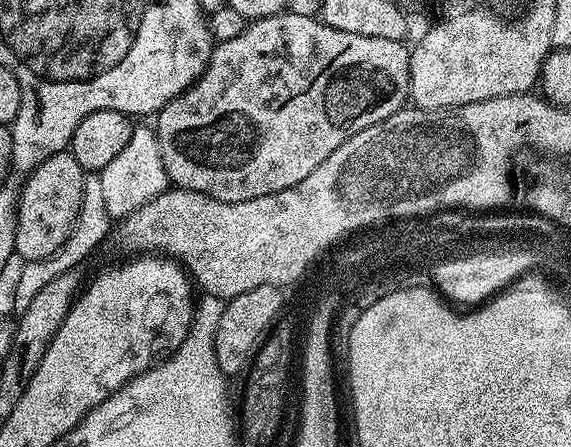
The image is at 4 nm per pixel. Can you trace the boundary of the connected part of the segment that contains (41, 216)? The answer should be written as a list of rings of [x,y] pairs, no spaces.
[[[68,150],[55,152],[33,172],[27,173],[24,187],[20,190],[16,235],[16,256],[21,261],[53,256],[62,246],[62,242],[66,242],[82,206],[85,175],[84,168],[78,166],[78,158],[74,158]]]

